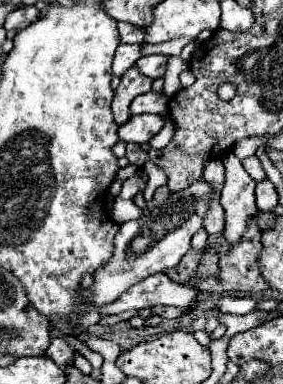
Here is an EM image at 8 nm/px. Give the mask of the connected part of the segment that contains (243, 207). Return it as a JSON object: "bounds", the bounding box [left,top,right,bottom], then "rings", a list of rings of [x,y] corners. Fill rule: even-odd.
{"bounds":[220,152,258,244],"rings":[[[232,152],[226,154],[222,162],[226,168],[226,180],[220,192],[220,204],[226,212],[224,238],[230,244],[236,244],[246,232],[250,216],[258,212],[256,196],[254,196],[256,182],[246,174],[240,160]]]}

